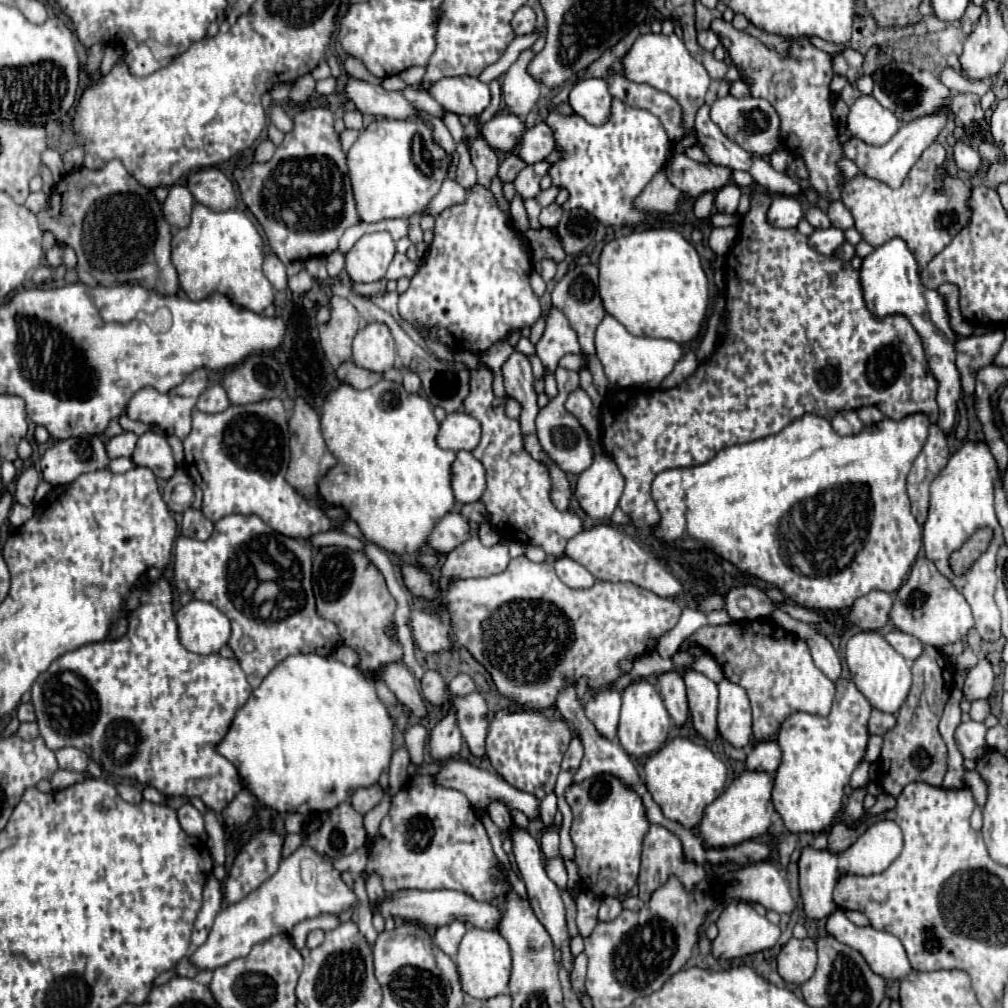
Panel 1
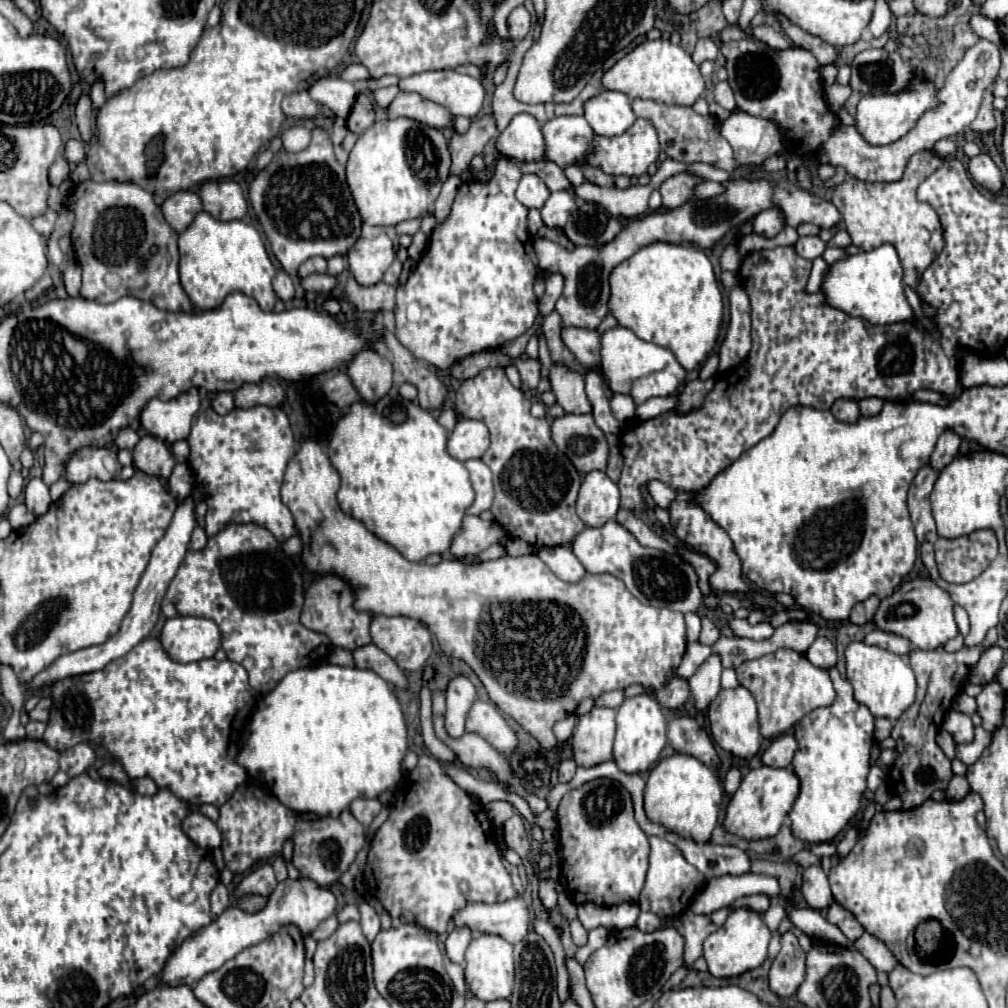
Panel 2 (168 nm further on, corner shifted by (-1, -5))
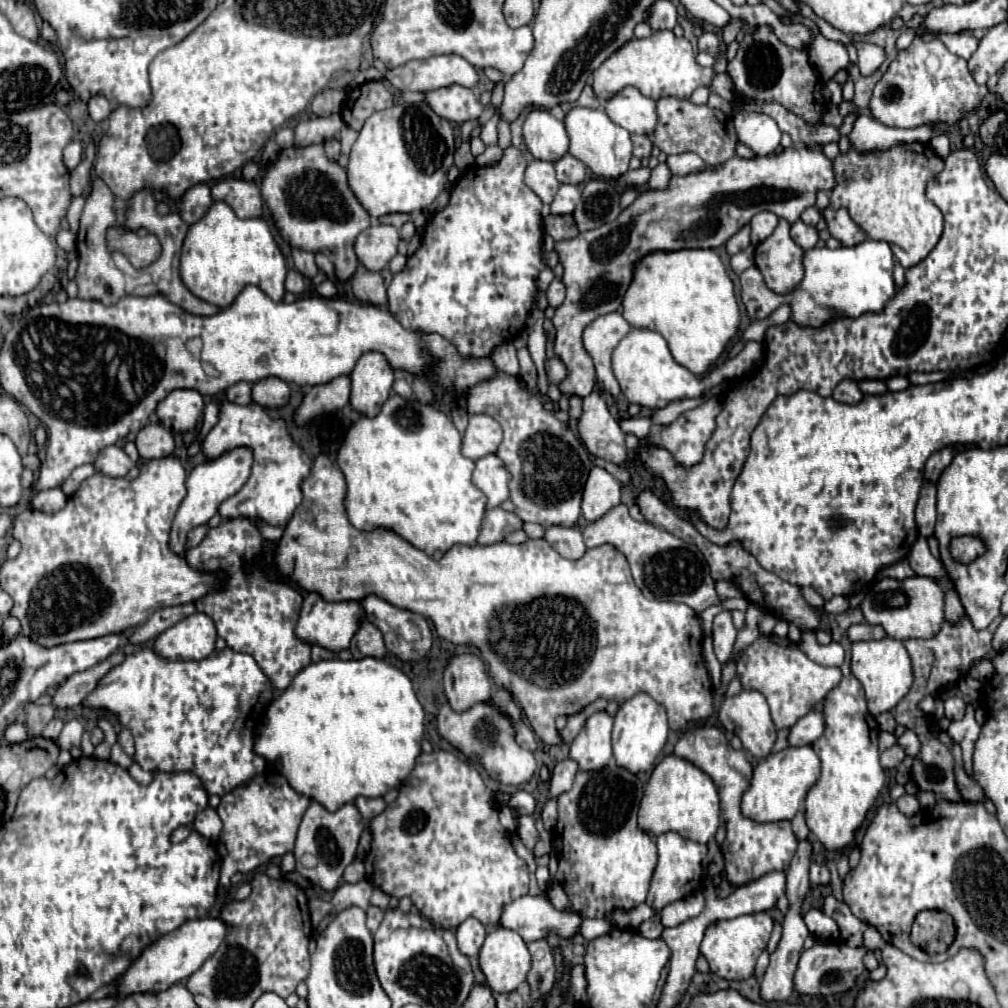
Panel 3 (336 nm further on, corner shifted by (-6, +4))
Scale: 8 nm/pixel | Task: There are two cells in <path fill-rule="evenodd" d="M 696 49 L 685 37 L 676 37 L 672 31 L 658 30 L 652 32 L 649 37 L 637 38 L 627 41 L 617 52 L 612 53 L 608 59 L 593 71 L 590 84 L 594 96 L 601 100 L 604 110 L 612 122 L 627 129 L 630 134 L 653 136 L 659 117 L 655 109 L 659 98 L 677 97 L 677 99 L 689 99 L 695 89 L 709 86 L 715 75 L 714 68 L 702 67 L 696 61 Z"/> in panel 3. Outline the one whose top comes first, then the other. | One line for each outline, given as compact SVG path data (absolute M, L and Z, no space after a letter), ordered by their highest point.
M658 30L649 37L627 41L617 52L593 71L590 84L594 96L602 103L614 97L625 87L634 87L645 97L658 102L659 98L689 99L695 89L709 86L715 75L714 68L702 67L696 61L696 49L685 37L676 37L672 31Z
M625 87L603 103L612 122L627 129L630 134L653 136L659 117L656 102L645 97L634 87Z

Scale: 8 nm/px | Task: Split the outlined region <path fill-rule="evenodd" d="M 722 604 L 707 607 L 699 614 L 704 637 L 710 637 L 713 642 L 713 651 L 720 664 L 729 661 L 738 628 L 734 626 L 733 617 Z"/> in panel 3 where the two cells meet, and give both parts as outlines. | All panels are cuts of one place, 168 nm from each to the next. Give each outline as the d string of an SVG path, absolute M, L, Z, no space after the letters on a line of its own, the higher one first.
M722 604L707 607L705 611L699 614L701 619L702 631L704 637L710 637L713 630L713 620L717 613L722 611Z
M722 609L713 620L713 630L710 638L713 642L713 651L720 664L729 661L734 643L736 642L738 628L734 626L733 617L728 609Z

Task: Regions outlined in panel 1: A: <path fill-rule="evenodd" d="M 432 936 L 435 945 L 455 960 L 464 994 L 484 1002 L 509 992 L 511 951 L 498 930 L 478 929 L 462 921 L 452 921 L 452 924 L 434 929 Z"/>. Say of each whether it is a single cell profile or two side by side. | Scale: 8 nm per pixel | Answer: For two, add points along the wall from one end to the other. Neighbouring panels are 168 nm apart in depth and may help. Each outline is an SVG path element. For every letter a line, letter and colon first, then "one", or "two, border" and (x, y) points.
A: two, border (468, 927), (459, 940), (455, 959)

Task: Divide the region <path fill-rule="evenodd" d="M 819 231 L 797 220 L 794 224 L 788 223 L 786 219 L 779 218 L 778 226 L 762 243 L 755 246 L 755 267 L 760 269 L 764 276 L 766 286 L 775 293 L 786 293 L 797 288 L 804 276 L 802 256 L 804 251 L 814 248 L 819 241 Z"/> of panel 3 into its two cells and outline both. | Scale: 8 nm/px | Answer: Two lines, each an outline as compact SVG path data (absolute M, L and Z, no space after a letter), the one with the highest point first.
M779 218L773 233L755 246L755 267L775 293L792 291L804 276L804 250L790 236L790 226L786 219Z
M797 220L790 226L790 236L792 236L796 245L799 245L802 250L808 251L808 249L814 248L819 241L819 231L814 227L810 227L803 223L802 220Z

